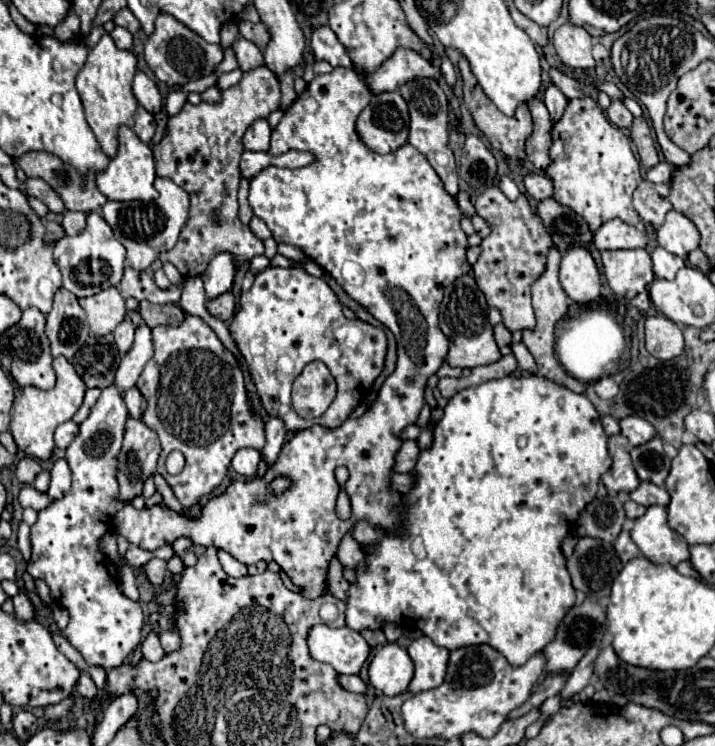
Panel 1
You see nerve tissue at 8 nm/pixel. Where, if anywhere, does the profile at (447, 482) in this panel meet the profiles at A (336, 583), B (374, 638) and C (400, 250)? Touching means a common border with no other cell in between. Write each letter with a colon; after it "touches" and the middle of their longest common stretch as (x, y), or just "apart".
A: touches (347, 590)
B: touches (371, 629)
C: touches (401, 516)

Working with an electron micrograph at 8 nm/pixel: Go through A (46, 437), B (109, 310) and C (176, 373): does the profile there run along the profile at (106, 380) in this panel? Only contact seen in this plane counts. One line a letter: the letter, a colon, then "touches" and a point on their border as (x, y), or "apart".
A: touches (78, 374)
B: touches (102, 337)
C: apart

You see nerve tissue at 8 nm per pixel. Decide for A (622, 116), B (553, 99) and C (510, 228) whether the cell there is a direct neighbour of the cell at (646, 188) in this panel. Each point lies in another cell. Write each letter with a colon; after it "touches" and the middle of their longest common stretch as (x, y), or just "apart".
A: apart
B: apart
C: apart

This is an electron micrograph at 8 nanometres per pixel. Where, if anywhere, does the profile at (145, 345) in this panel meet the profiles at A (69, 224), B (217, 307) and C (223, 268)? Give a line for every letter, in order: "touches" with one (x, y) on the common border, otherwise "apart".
A: apart
B: apart
C: apart

